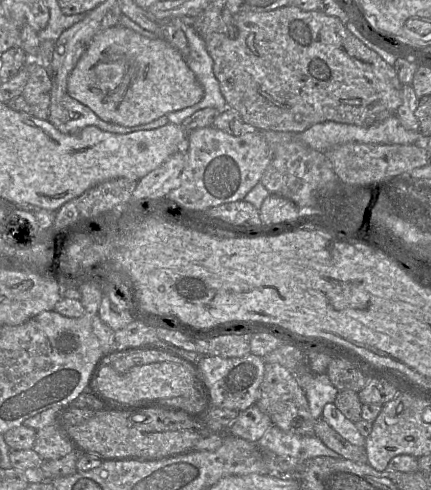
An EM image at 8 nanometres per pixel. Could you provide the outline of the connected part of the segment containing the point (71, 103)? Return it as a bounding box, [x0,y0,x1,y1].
[58,93,169,134]

